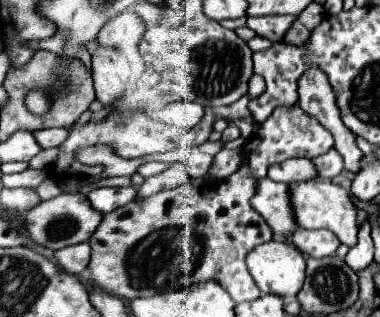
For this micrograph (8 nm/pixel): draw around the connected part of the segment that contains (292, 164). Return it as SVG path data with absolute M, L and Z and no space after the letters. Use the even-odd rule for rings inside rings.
M288 159L280 165L272 165L268 171L268 177L272 181L280 181L286 185L300 183L300 181L312 181L318 177L318 169L308 159Z

